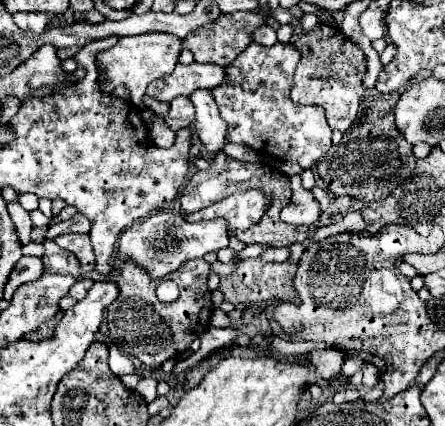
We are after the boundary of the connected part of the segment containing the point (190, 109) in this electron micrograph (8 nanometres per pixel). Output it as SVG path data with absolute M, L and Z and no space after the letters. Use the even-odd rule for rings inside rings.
M176 97L176 101L170 103L168 115L162 115L162 121L172 129L178 131L182 127L190 127L194 121L194 105L188 97Z

